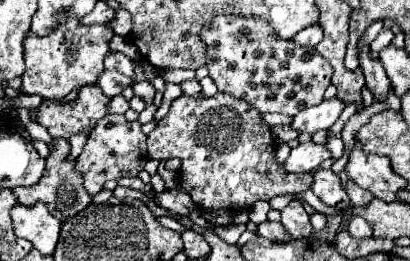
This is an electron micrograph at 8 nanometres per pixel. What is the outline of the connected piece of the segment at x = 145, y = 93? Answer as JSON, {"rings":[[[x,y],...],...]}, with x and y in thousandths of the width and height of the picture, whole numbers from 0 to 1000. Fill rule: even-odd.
{"rings":[[[327,314],[327,322],[322,322],[322,345],[327,345],[327,360],[332,360],[337,375],[351,383],[356,406],[371,406],[380,345],[376,345],[376,330],[371,330],[366,314]]]}

